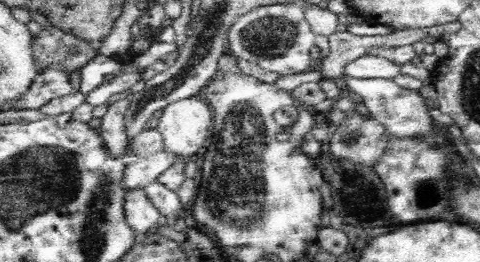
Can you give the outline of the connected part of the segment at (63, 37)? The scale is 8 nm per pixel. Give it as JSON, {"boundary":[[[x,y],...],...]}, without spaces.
{"boundary":[[[50,25],[31,40],[34,66],[38,74],[49,68],[64,68],[69,76],[73,71],[81,70],[92,59],[99,55],[97,45],[81,40],[72,33],[63,32]]]}

